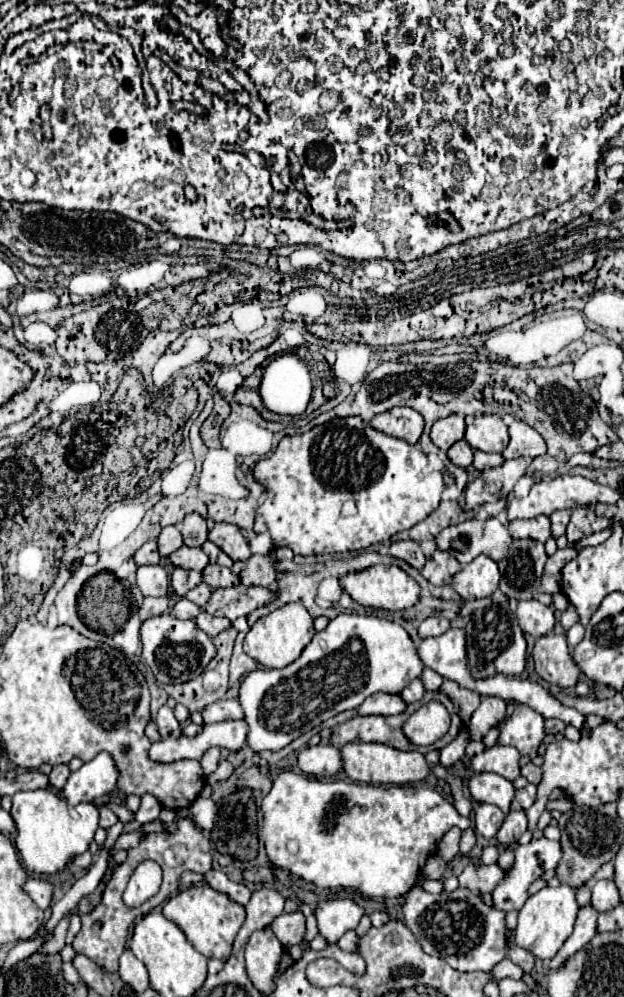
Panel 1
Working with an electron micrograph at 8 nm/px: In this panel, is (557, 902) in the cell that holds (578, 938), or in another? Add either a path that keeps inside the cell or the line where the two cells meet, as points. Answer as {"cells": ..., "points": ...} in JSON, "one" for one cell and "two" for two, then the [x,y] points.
{"cells":"two","points":[[546,964],[556,955],[556,952],[560,951],[560,948],[564,945],[564,942],[570,937],[570,934],[572,934],[579,909]]}

